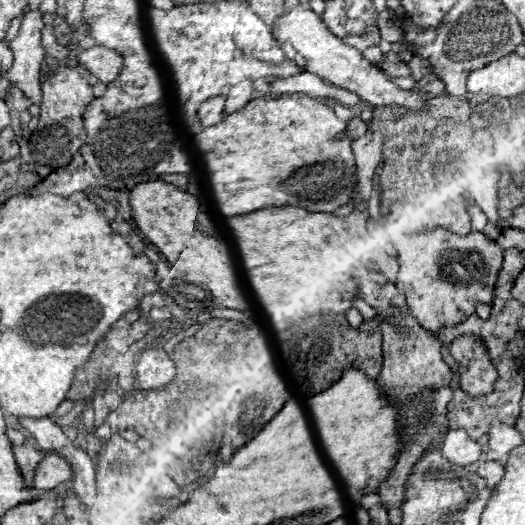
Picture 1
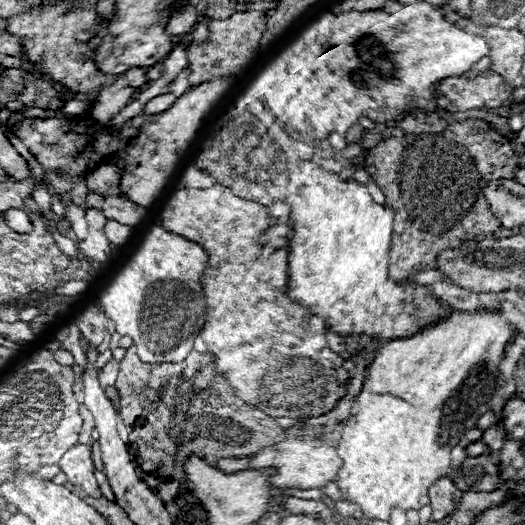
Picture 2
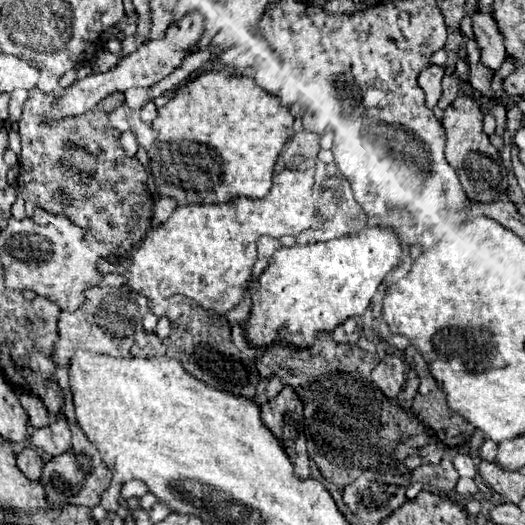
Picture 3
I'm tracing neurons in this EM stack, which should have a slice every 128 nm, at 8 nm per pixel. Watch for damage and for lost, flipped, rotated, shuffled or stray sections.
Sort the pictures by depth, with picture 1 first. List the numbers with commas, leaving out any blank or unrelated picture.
1, 3, 2

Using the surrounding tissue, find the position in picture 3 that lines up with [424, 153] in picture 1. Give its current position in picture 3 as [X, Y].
[89, 141]

